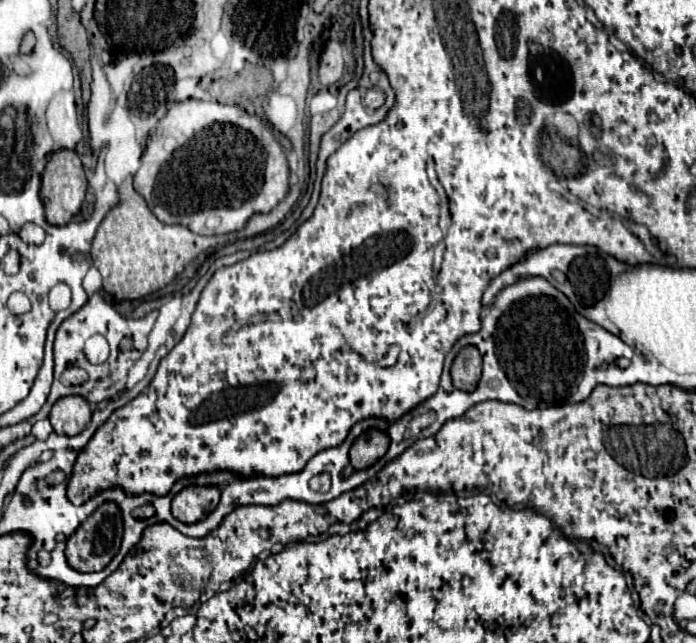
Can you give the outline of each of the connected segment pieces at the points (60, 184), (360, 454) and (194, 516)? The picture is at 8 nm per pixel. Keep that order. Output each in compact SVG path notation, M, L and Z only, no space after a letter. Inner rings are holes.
M67 149L51 153L47 167L41 175L41 199L43 199L43 205L45 205L47 221L51 225L67 225L73 219L73 215L79 213L81 203L85 201L85 191L87 191L87 177L85 177L79 155L75 151L67 151Z
M379 429L365 431L351 445L351 453L349 453L351 465L355 469L367 469L369 465L373 465L379 457L383 457L387 453L389 443L391 443L391 439L387 439L387 433L383 433Z
M189 485L173 497L173 515L183 523L195 523L205 519L219 503L219 487Z

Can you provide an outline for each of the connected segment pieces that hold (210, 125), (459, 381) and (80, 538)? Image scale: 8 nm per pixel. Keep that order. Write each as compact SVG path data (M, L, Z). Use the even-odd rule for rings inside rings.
M181 101L173 103L159 121L133 183L159 221L183 225L197 235L223 235L239 231L253 213L269 213L287 195L289 165L271 129L245 109L237 105L183 105Z
M463 347L451 367L451 379L457 389L473 391L481 379L481 353L477 347Z
M107 501L101 507L97 507L81 525L79 529L67 539L67 559L71 563L71 567L75 567L77 571L101 571L105 565L109 565L109 561L115 557L115 553L119 551L121 545L121 537L123 537L123 517L121 517L121 509L115 501Z

